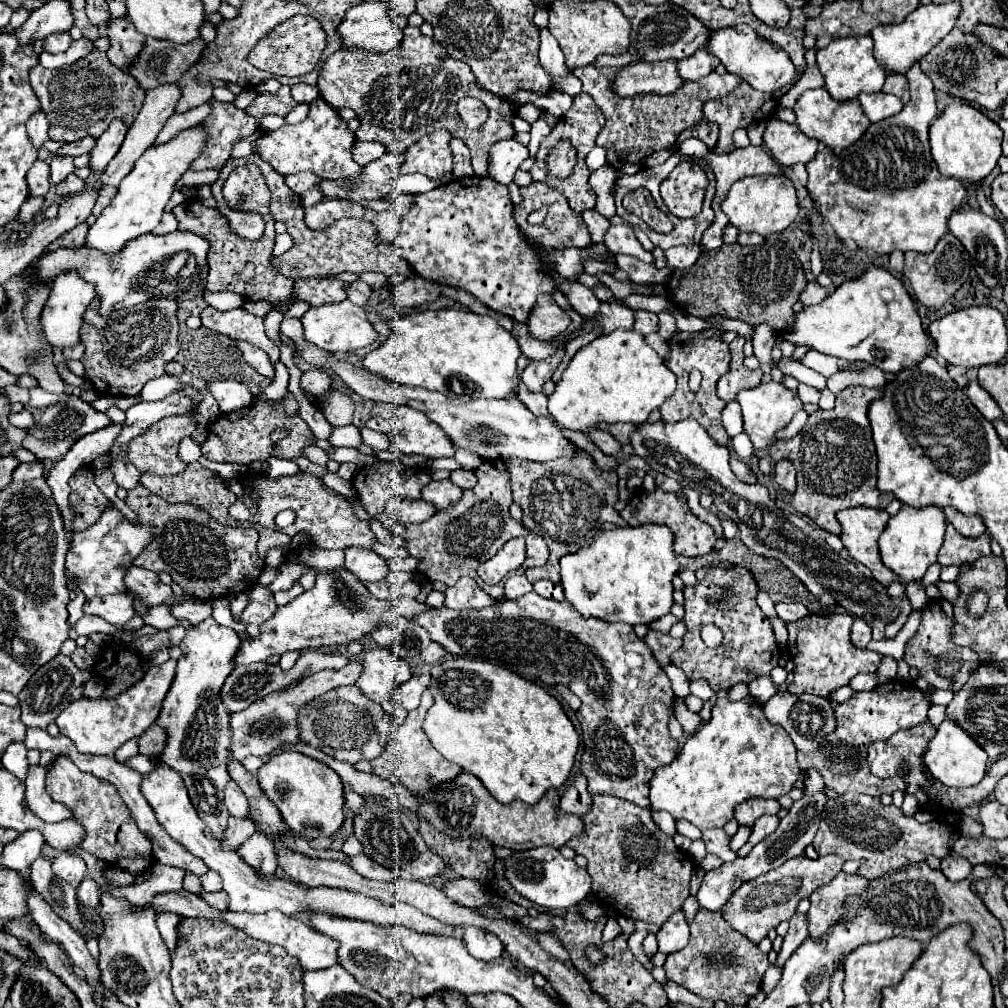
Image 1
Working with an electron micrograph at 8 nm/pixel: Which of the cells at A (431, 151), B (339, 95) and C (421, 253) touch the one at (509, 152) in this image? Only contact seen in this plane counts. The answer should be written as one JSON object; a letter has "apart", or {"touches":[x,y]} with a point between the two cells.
{"A":"apart","B":{"touches":[490,150]},"C":{"touches":[496,180]}}

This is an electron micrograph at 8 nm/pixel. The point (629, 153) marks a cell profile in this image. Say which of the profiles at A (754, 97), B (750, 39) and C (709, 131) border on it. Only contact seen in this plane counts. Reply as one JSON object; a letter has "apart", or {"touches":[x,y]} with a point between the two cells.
{"A":{"touches":[718,98]},"B":{"touches":[736,75]},"C":{"touches":[690,128]}}

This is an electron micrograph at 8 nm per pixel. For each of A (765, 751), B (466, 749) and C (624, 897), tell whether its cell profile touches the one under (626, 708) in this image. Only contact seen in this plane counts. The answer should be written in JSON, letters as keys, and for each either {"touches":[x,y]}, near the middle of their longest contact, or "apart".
{"A":{"touches":[652,778]},"B":{"touches":[498,665]},"C":{"touches":[622,799]}}

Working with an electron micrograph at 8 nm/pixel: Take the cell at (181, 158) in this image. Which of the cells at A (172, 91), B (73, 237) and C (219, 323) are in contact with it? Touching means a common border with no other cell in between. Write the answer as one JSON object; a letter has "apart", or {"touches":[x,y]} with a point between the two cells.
{"A":{"touches":[134,165]},"B":{"touches":[85,235]},"C":"apart"}

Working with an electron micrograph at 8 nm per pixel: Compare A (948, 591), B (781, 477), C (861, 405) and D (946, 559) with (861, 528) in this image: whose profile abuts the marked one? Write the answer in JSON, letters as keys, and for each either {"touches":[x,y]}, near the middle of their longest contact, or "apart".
{"A":"apart","B":"apart","C":{"touches":[853,507]},"D":"apart"}

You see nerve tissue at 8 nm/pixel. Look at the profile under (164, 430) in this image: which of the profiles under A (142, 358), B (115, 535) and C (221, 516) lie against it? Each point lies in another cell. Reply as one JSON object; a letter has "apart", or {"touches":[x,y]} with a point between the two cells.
{"A":"apart","B":"apart","C":{"touches":[165,475]}}

